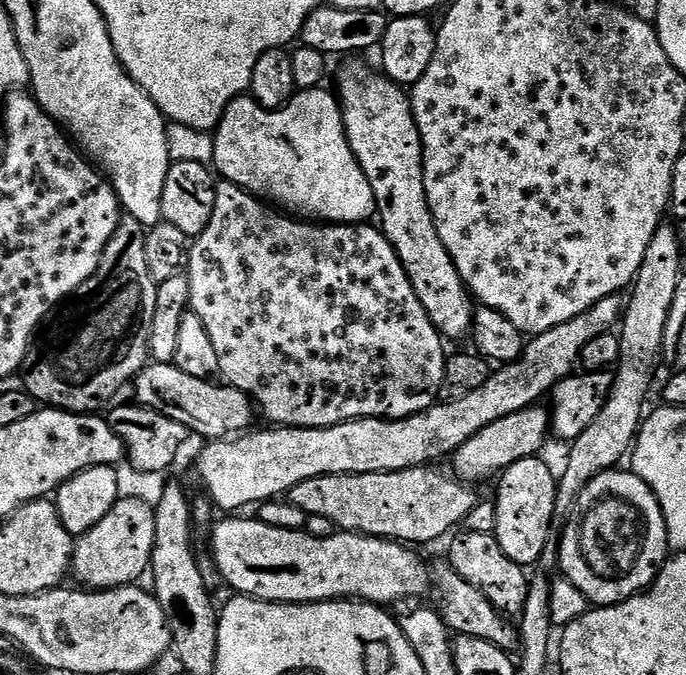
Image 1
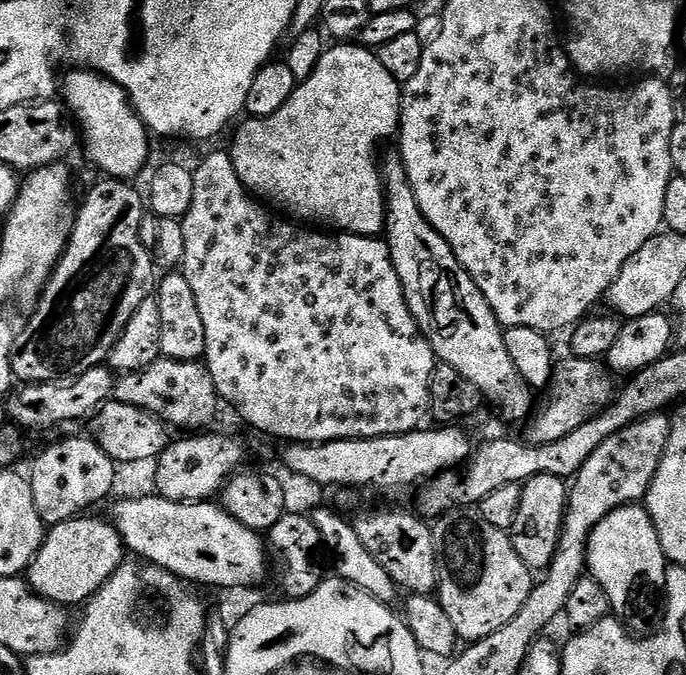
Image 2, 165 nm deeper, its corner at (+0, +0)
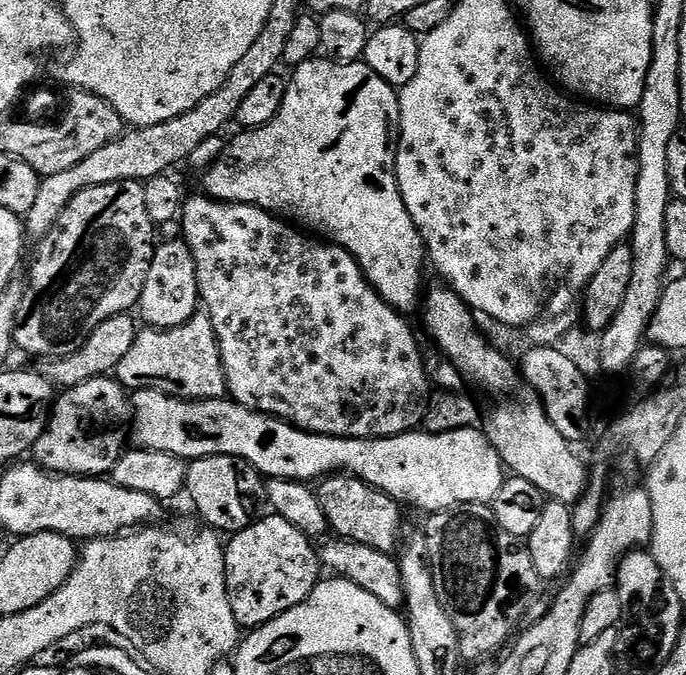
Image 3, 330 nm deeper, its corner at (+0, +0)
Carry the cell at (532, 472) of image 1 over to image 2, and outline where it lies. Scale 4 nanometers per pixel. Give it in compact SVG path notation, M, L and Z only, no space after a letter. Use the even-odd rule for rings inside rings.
M538 474L522 486L522 506L518 506L518 518L510 529L512 545L518 550L518 558L533 570L547 570L558 550L560 531L564 525L564 512L568 508L569 485L554 474Z

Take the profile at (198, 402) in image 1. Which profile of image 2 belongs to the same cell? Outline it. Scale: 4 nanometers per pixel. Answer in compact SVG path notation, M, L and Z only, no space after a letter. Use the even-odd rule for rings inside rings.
M101 366L91 368L86 374L77 376L67 382L54 384L29 384L21 387L21 392L7 401L8 416L15 427L20 430L29 428L32 432L44 432L47 428L56 428L59 424L68 424L71 420L84 420L95 417L100 409L113 399L117 377L111 368Z

